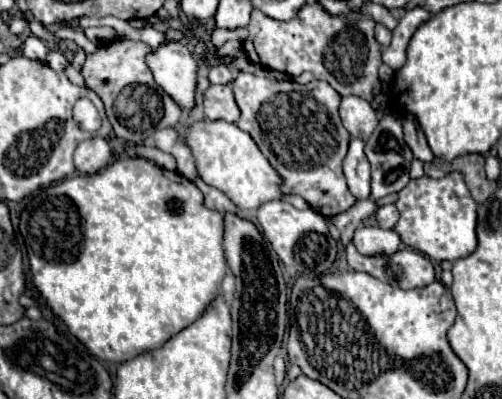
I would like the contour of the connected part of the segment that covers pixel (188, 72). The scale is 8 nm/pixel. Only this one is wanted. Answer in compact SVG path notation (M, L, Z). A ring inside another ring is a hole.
M166 41L156 49L150 49L146 63L156 83L184 109L194 105L196 89L196 61L190 51L176 41Z

